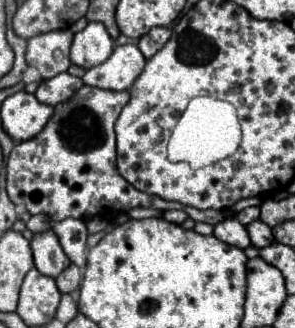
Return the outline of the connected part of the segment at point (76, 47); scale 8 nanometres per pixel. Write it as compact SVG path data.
M99 21L87 23L87 27L73 37L71 45L71 63L91 69L101 65L113 53L113 39L107 33L105 25Z

